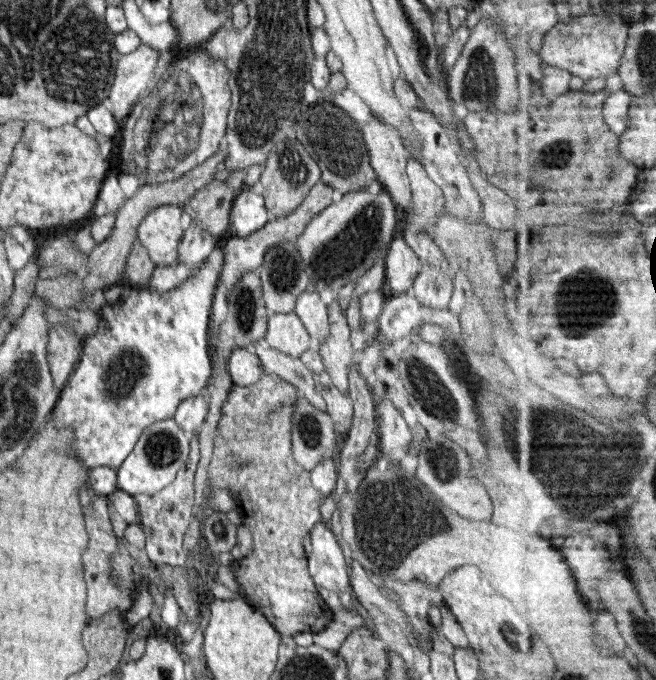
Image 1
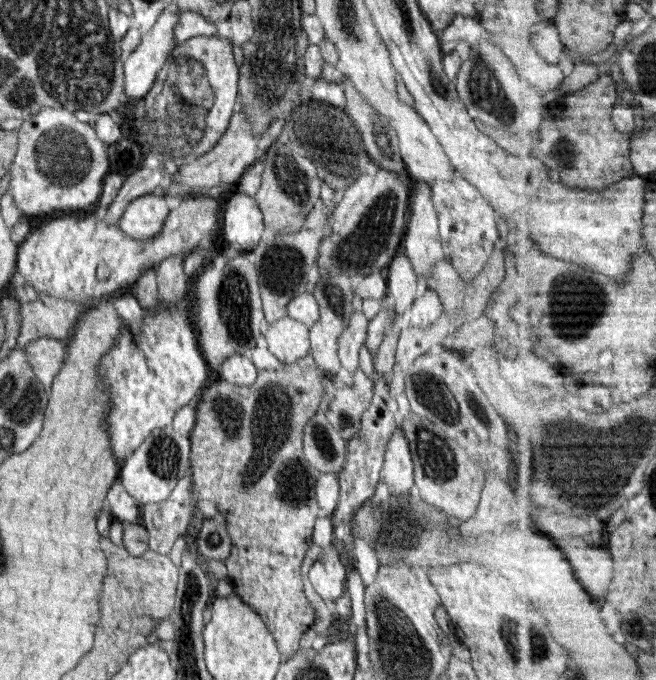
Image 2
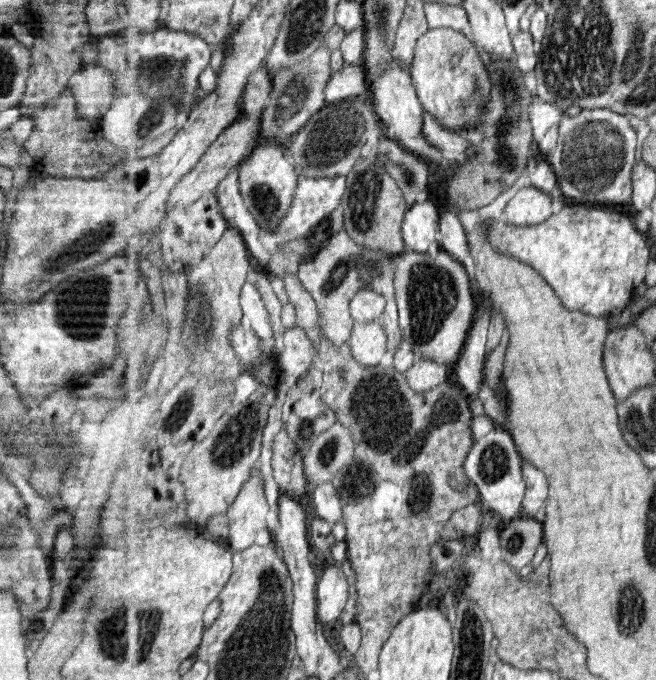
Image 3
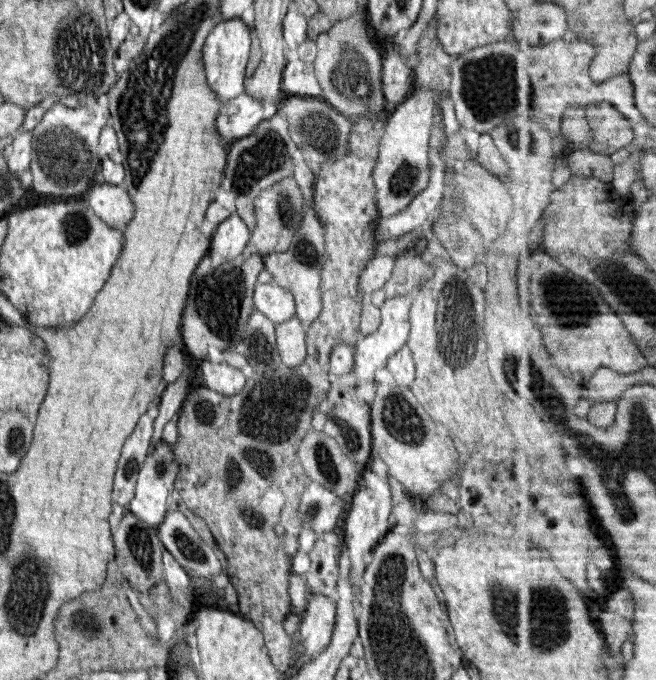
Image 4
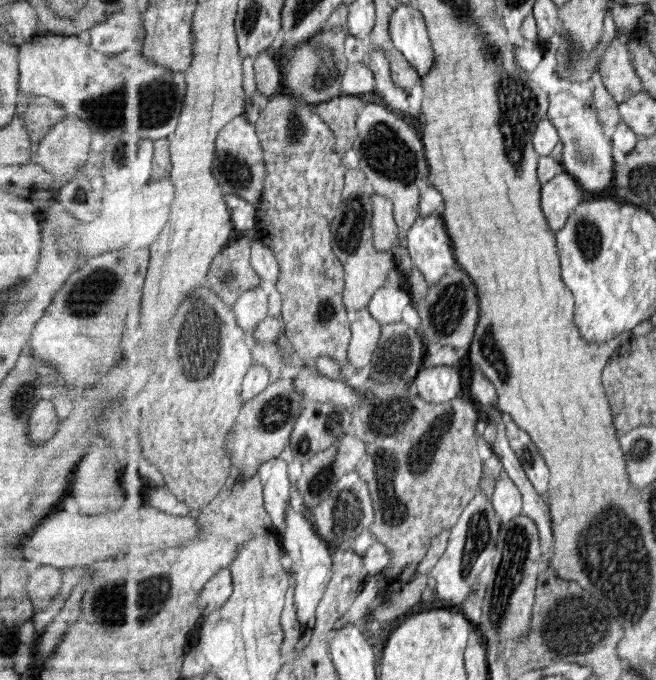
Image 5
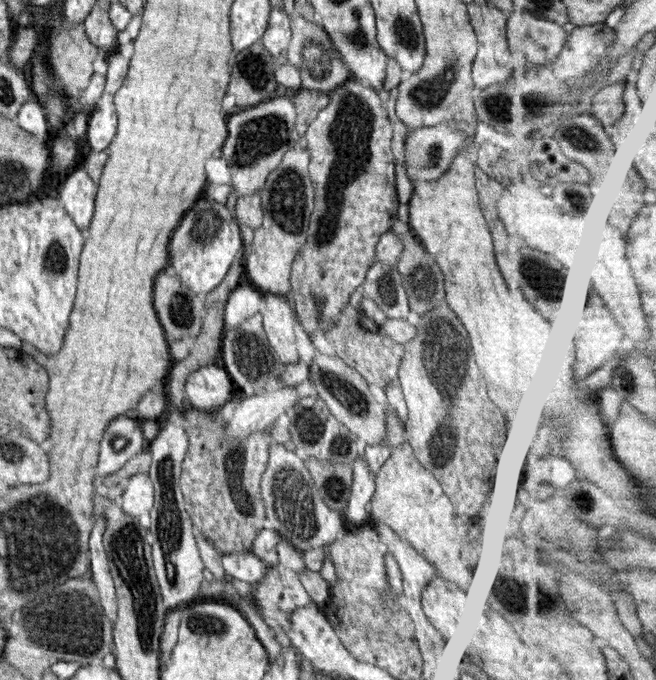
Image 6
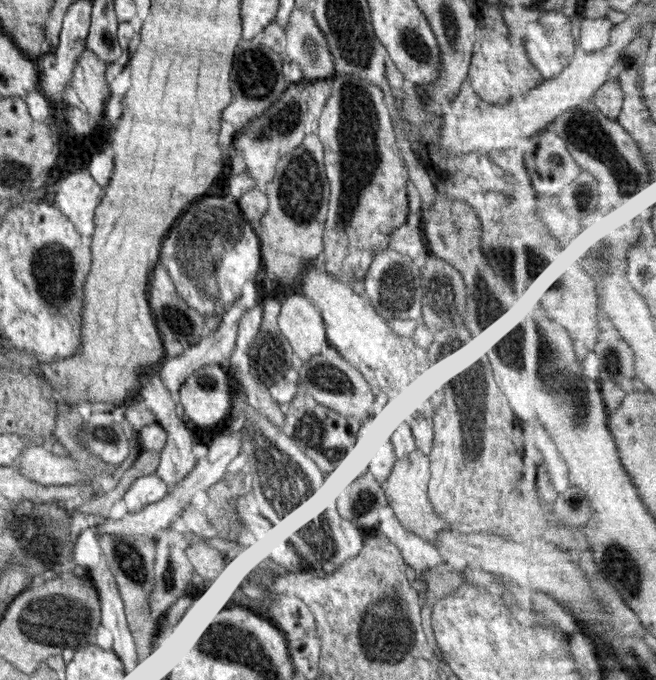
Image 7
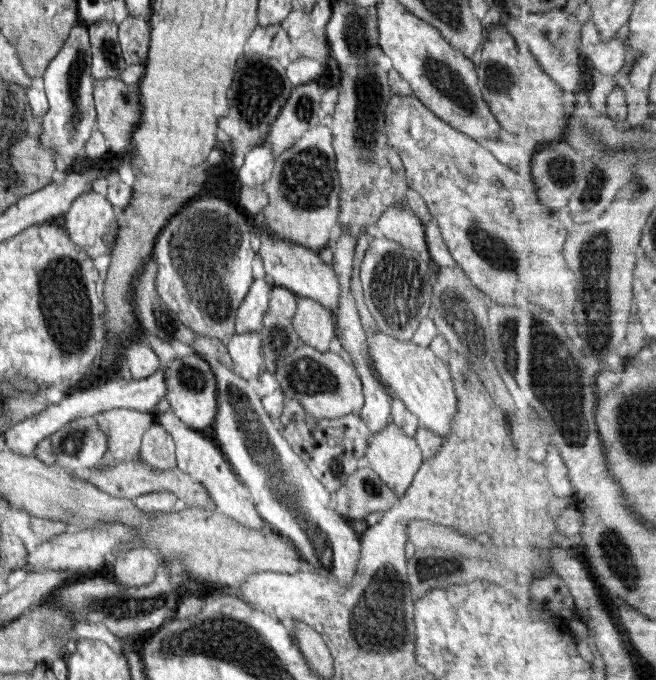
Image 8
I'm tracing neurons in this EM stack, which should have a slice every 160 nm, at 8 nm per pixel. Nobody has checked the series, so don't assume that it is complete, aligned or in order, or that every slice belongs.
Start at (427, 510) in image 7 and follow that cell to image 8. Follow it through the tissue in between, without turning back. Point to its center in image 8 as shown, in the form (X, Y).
(397, 458)

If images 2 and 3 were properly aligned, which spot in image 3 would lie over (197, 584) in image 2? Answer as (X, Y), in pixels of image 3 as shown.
(458, 584)

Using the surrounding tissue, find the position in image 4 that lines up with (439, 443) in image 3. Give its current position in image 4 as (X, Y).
(216, 443)

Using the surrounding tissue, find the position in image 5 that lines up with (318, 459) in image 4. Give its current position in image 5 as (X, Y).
(337, 459)

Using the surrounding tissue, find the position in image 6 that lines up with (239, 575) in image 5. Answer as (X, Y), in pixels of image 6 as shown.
(407, 571)

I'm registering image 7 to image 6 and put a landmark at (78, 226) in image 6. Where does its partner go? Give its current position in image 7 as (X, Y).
(79, 221)

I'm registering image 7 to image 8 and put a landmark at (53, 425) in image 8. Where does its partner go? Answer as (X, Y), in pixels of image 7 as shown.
(50, 422)

